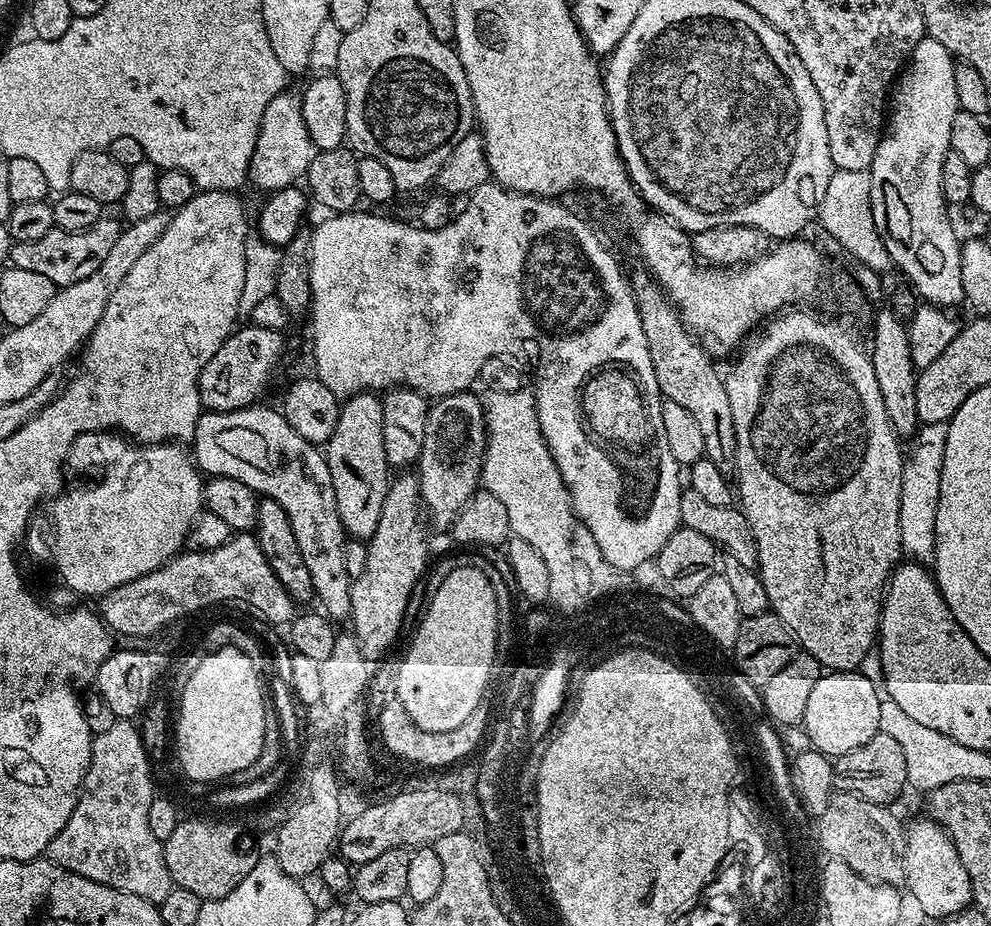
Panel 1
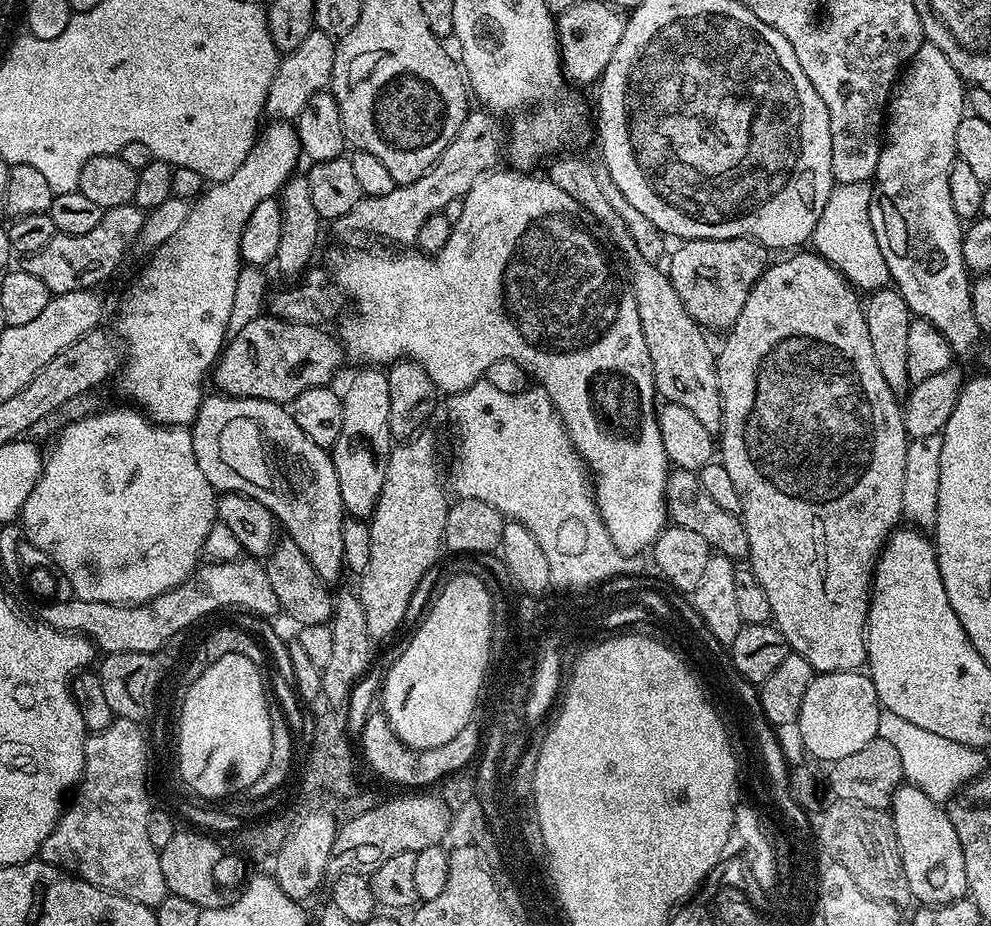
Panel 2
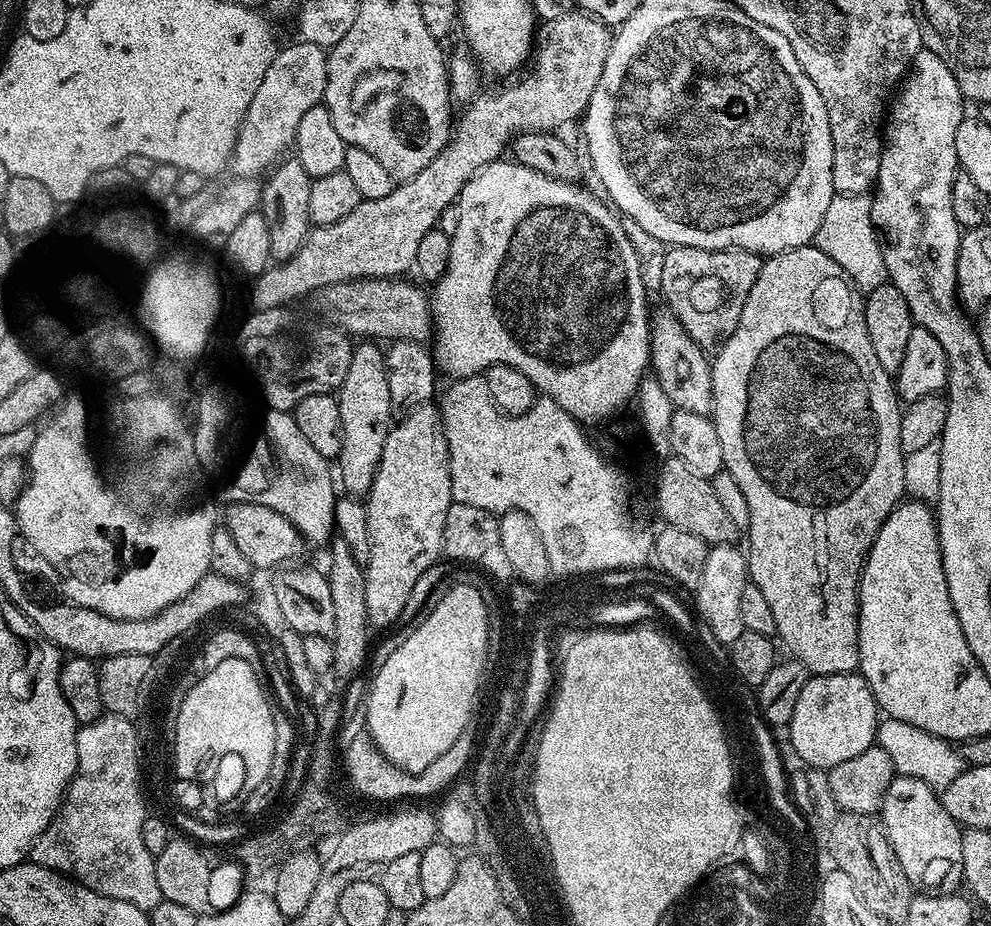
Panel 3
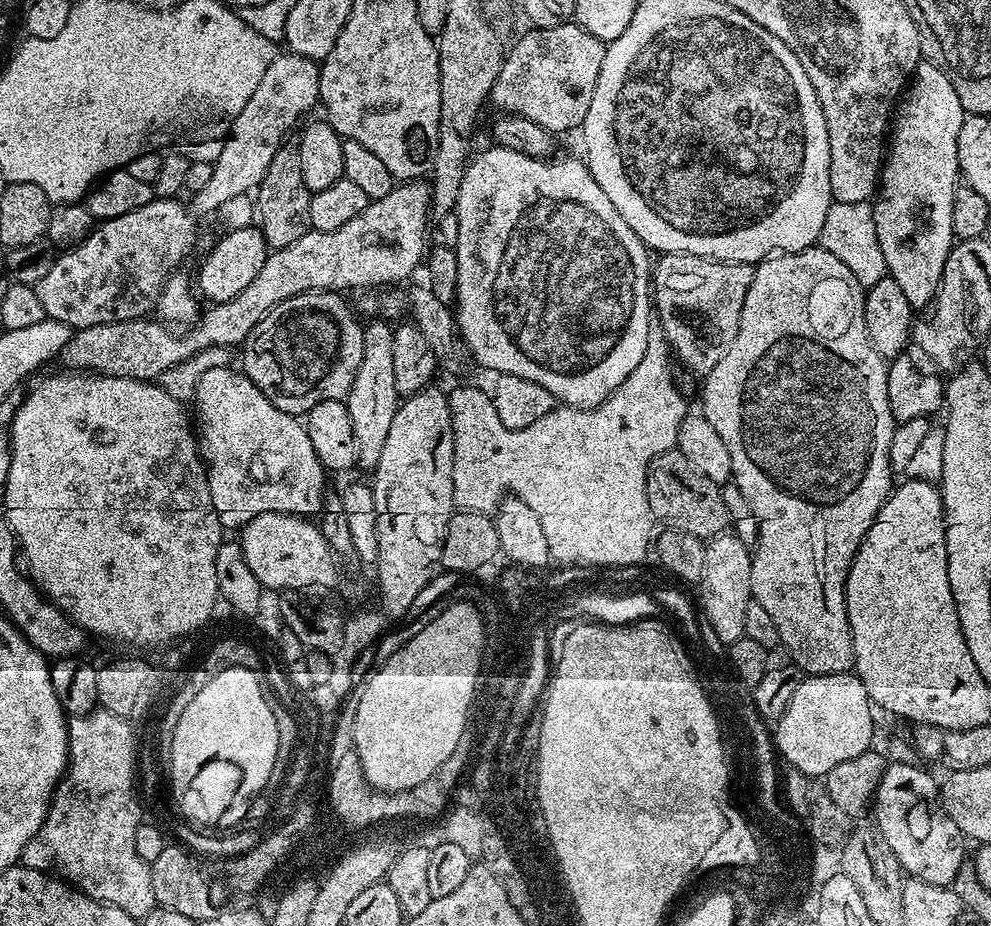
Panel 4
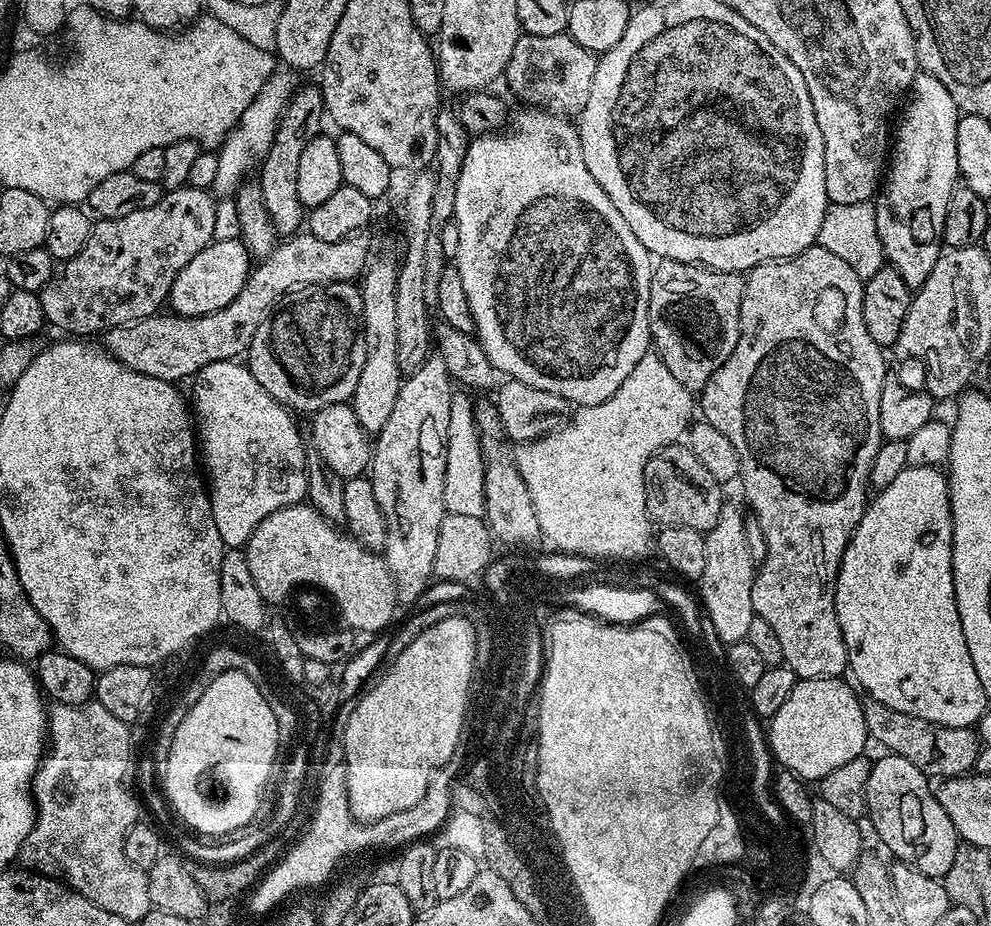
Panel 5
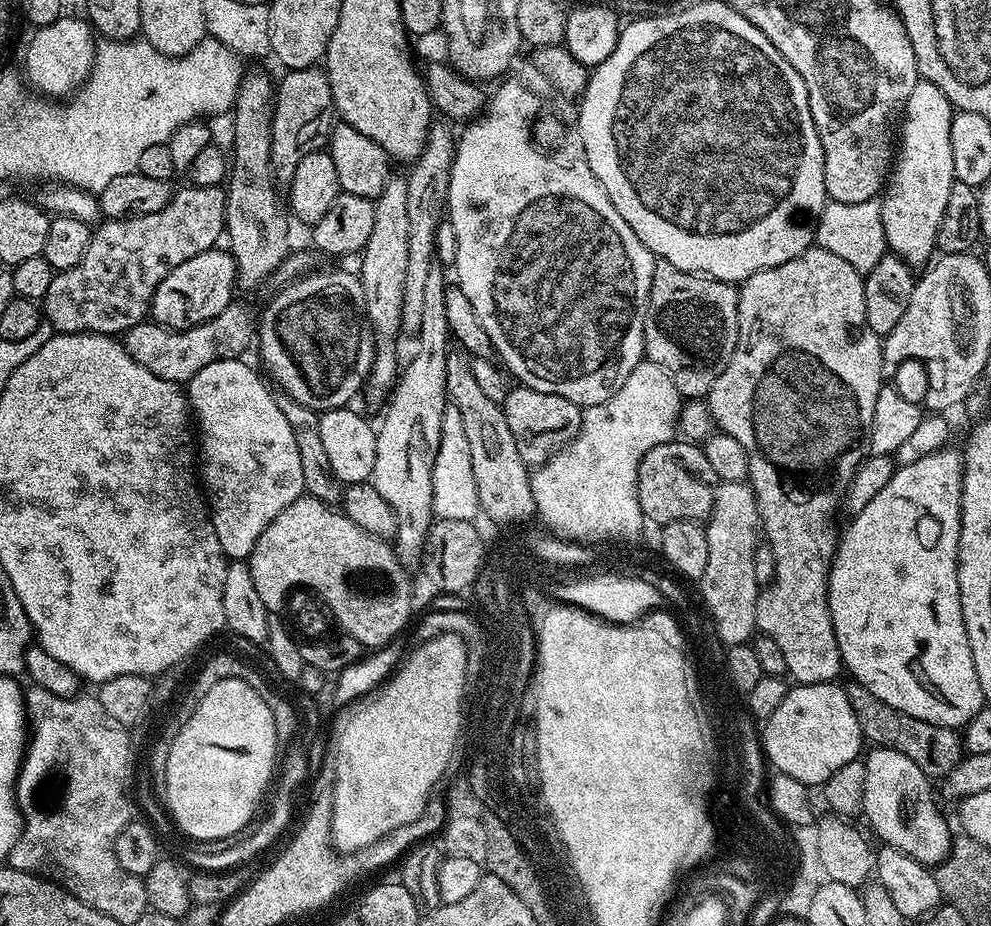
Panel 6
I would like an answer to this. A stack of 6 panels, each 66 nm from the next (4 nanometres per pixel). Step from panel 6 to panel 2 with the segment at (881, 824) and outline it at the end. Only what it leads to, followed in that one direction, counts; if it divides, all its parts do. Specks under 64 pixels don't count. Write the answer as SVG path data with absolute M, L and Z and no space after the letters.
M907 782L901 784L890 805L894 830L898 834L898 850L902 854L902 870L910 882L913 897L924 906L939 906L969 895L966 858L962 858L962 842L947 811L926 793Z

